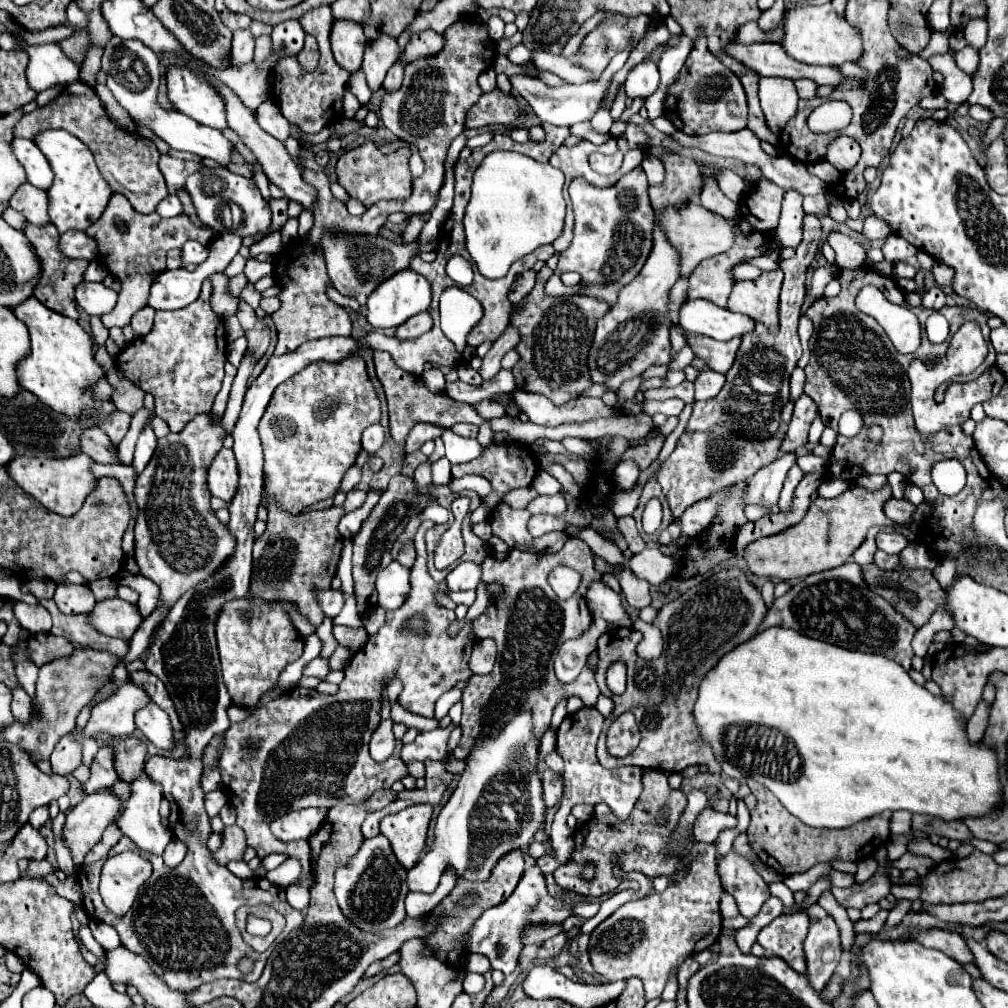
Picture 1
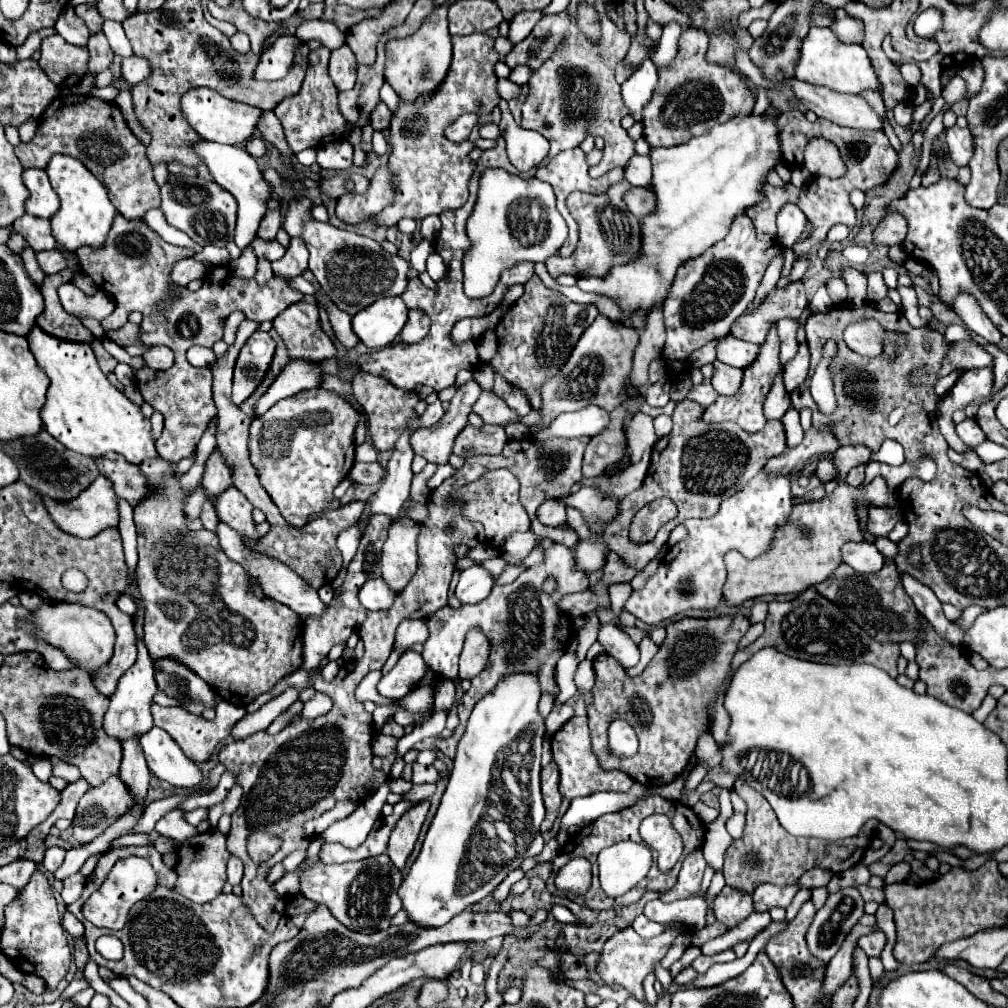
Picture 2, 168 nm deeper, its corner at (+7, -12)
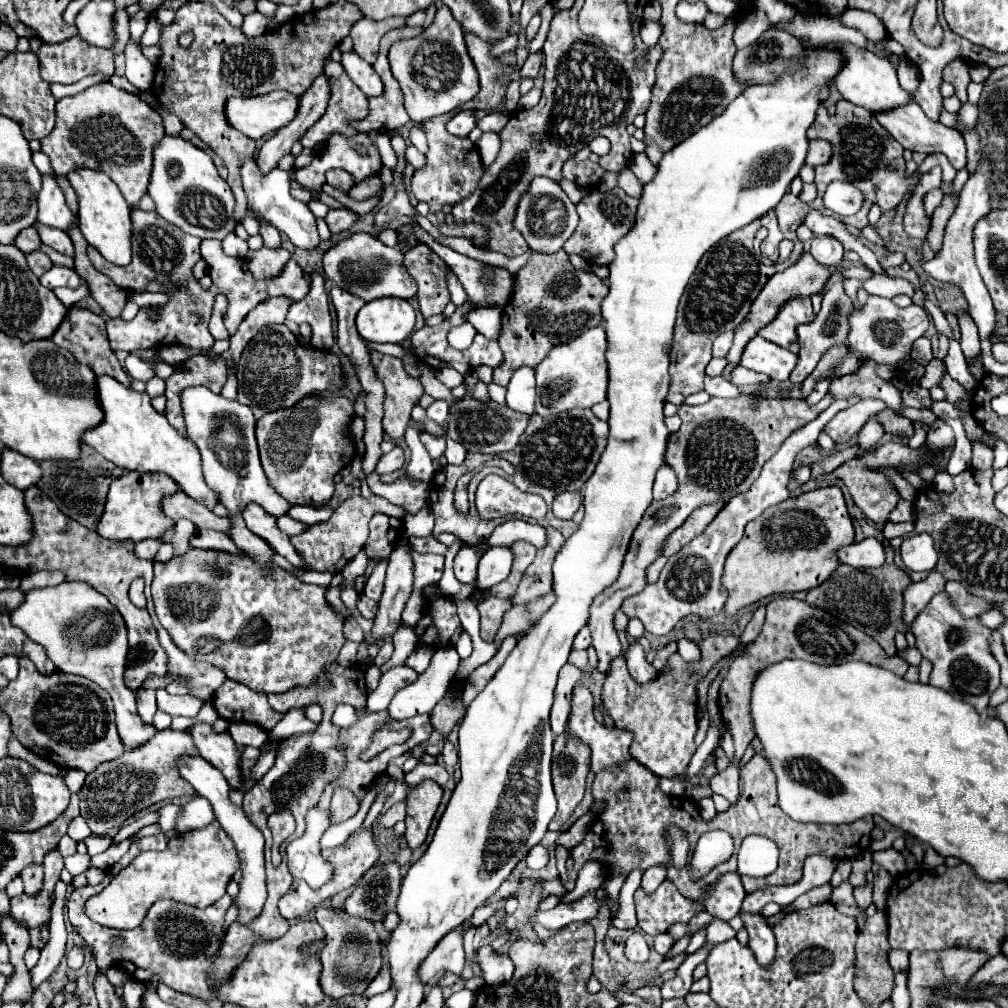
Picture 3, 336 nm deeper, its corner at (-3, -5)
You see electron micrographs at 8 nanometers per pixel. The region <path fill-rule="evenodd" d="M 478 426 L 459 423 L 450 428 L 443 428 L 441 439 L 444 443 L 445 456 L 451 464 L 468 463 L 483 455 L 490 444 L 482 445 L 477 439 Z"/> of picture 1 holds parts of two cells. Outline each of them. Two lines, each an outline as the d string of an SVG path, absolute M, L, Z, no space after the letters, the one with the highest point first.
M459 423L450 428L460 437L477 438L478 426L472 426L472 424L467 423Z
M443 428L441 439L444 443L445 456L451 464L468 463L483 455L490 444L482 445L477 438L464 438L451 428Z

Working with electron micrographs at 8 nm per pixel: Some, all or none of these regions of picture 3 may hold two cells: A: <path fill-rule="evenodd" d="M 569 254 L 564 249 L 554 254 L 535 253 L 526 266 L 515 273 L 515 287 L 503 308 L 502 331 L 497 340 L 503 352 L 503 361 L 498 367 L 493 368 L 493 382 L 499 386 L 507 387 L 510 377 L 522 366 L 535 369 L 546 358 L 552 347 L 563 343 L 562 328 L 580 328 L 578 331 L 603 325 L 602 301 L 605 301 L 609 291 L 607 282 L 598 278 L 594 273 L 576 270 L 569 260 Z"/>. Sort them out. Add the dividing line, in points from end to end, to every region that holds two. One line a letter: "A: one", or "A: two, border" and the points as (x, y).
A: one

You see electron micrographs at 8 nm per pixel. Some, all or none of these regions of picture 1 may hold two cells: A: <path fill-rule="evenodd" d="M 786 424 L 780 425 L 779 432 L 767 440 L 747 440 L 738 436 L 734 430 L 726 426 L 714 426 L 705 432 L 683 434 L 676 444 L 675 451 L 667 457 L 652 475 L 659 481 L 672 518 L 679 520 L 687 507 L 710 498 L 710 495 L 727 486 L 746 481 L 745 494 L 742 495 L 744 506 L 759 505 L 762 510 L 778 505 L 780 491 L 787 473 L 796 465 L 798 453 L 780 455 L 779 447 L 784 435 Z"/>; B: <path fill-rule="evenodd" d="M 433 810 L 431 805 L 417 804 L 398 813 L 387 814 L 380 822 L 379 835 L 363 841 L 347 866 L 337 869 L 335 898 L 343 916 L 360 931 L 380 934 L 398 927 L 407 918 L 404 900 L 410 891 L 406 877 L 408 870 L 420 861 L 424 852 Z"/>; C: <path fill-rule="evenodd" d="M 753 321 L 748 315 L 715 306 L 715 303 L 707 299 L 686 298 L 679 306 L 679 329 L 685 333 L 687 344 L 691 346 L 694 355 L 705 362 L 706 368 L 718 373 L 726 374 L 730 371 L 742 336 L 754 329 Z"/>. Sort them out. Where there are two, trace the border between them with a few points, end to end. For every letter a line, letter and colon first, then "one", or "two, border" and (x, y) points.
A: two, border (780, 455), (759, 468), (745, 480)
B: two, border (380, 832), (388, 841), (394, 856), (407, 870)
C: two, border (685, 333), (705, 334), (708, 337), (724, 341), (735, 335), (741, 337)

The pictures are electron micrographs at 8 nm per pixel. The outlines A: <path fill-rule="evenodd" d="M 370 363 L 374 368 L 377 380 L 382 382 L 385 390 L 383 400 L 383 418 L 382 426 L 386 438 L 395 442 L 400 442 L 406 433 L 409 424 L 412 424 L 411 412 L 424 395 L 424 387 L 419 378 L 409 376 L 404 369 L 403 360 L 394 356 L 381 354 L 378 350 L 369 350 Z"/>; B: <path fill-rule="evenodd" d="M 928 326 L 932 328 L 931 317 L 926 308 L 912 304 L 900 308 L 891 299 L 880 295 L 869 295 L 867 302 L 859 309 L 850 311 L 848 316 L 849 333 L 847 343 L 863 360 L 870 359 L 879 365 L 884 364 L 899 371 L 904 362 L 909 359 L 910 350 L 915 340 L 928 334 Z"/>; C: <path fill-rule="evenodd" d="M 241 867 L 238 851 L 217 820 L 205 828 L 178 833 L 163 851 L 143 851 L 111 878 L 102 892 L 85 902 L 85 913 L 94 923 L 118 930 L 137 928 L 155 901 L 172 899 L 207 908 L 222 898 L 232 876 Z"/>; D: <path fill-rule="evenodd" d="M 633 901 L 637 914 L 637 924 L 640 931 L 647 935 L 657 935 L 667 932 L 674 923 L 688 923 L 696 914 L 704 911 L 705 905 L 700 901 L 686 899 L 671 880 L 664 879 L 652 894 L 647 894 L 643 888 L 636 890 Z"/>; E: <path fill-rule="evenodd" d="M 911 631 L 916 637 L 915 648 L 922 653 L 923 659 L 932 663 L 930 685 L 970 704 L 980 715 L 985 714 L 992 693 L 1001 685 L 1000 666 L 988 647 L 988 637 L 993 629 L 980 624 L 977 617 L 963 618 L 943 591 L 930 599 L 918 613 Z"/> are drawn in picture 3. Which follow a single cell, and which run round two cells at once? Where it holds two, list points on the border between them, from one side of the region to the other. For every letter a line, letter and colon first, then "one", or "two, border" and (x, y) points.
A: one
B: one
C: one
D: one
E: one

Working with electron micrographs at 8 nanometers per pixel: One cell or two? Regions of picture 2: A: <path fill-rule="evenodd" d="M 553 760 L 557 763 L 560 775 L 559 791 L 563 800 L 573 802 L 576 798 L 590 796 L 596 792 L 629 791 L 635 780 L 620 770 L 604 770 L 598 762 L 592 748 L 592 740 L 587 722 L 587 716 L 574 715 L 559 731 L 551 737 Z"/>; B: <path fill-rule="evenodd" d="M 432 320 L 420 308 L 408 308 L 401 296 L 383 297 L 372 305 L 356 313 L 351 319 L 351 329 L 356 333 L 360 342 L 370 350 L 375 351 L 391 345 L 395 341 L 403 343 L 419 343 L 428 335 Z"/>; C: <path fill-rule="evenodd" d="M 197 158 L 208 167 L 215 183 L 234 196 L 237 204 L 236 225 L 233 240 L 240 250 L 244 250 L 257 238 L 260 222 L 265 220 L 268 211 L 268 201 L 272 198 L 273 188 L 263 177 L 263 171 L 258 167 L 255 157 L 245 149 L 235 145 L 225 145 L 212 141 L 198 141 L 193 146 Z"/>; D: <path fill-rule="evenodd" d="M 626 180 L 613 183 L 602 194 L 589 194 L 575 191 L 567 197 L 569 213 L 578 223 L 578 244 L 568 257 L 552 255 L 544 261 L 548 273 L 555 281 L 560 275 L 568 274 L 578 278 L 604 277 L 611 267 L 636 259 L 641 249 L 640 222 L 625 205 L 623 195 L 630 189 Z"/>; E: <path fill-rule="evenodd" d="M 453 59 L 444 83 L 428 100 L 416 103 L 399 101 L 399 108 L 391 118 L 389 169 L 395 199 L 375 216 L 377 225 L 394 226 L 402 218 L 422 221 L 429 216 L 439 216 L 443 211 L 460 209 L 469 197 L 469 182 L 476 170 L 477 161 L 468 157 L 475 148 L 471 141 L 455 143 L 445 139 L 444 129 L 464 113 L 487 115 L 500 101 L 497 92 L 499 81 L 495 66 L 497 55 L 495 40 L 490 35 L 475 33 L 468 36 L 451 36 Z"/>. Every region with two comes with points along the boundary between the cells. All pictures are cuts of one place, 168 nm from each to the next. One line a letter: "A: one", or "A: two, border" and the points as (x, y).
A: one
B: two, border (409, 308), (407, 310), (407, 318), (398, 335), (398, 340)
C: one
D: one
E: one

